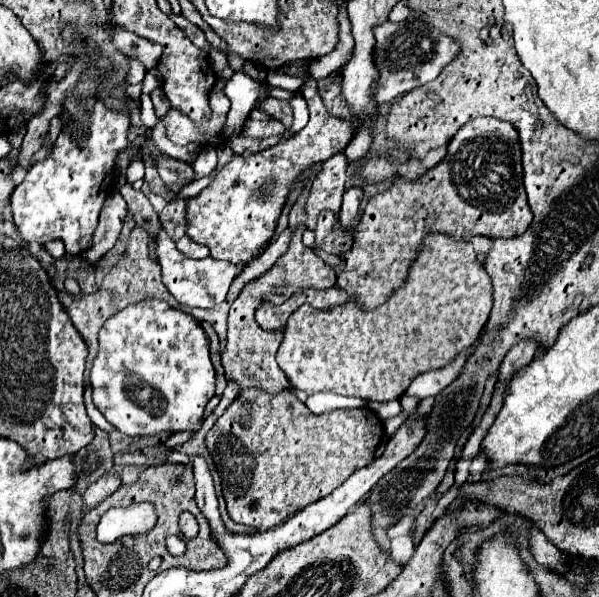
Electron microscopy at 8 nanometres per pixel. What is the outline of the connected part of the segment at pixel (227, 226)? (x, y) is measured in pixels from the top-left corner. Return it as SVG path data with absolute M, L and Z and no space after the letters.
M307 78L301 96L309 106L309 122L303 130L269 150L233 156L223 168L217 170L207 188L187 200L185 234L197 244L207 246L211 258L227 260L235 266L253 262L271 242L291 186L299 180L299 176L311 166L345 152L347 144L355 136L355 126L351 122L327 112L317 92L317 80Z

